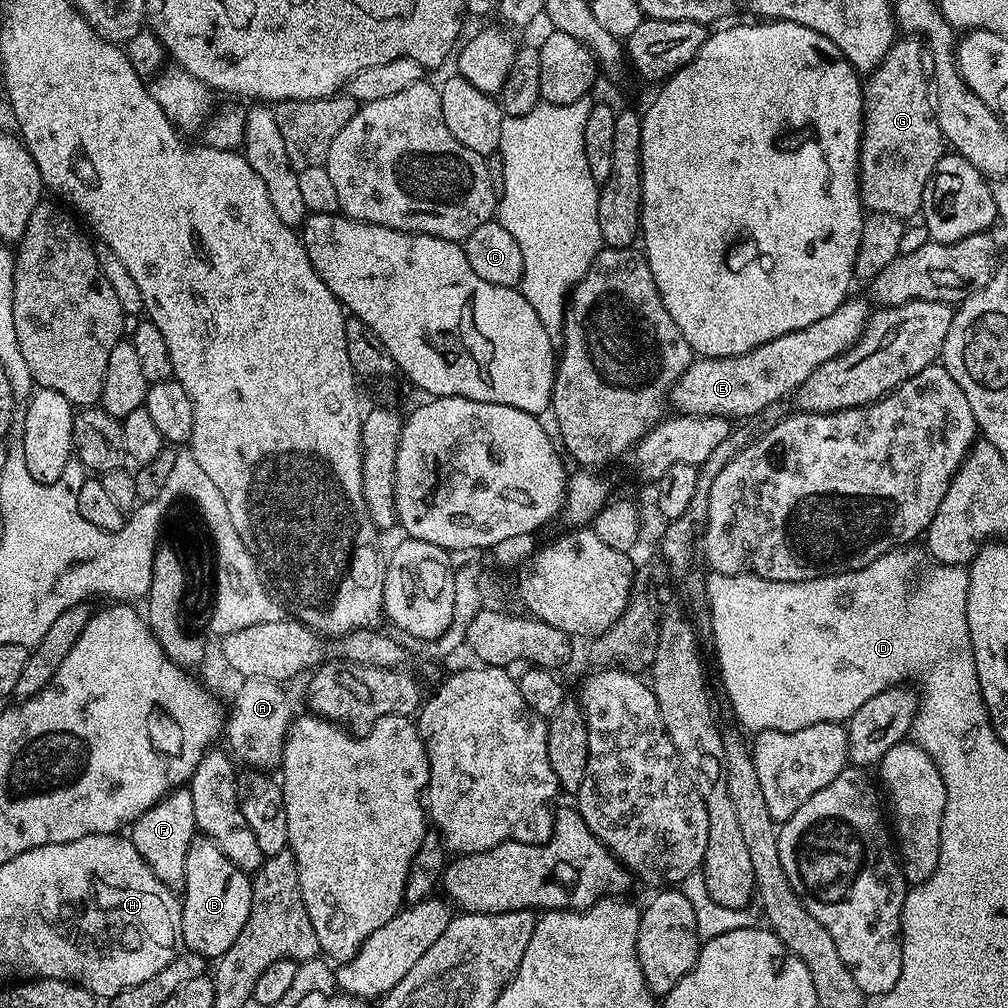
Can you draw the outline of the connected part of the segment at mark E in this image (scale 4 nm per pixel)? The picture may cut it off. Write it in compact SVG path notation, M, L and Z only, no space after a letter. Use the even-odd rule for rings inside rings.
M849 298L840 303L840 308L834 314L826 314L826 318L818 318L818 322L810 322L810 326L802 326L802 330L794 330L790 334L782 334L782 338L774 338L746 354L714 358L706 356L693 359L670 393L670 404L677 413L685 416L722 416L725 418L747 418L758 414L758 410L771 404L779 404L785 398L791 397L796 389L810 378L810 374L822 366L822 362L830 362L830 358L842 355L854 342L860 338L862 330L868 325L870 304L867 299L855 300Z

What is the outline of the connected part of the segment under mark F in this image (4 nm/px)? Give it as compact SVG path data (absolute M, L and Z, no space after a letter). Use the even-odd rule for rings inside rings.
M188 786L176 789L169 796L163 796L154 806L150 806L150 810L146 810L146 814L139 816L130 825L130 839L138 854L142 854L142 858L150 866L150 870L154 870L156 877L173 890L184 887L186 850L197 832L194 798L192 789Z

